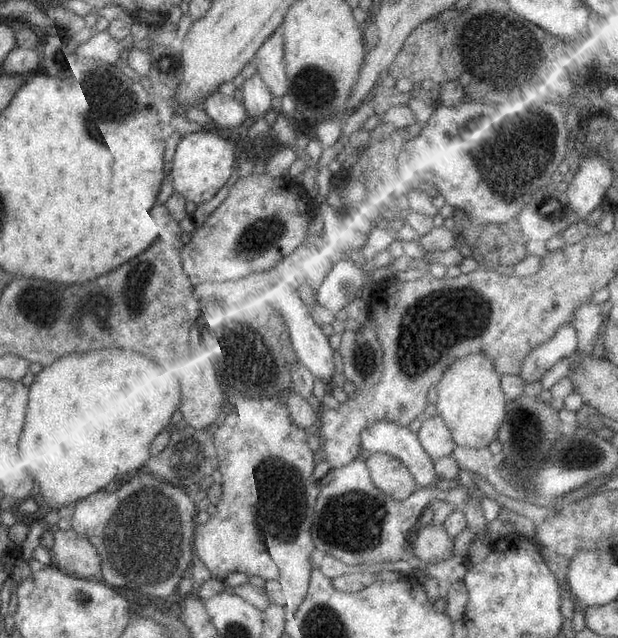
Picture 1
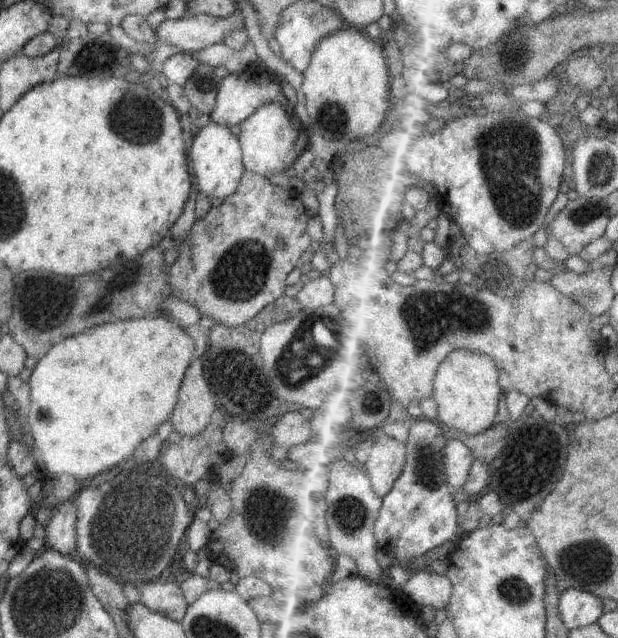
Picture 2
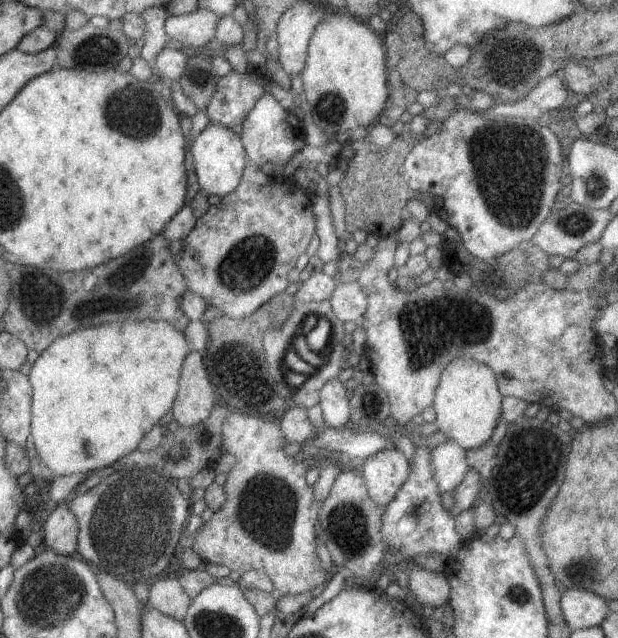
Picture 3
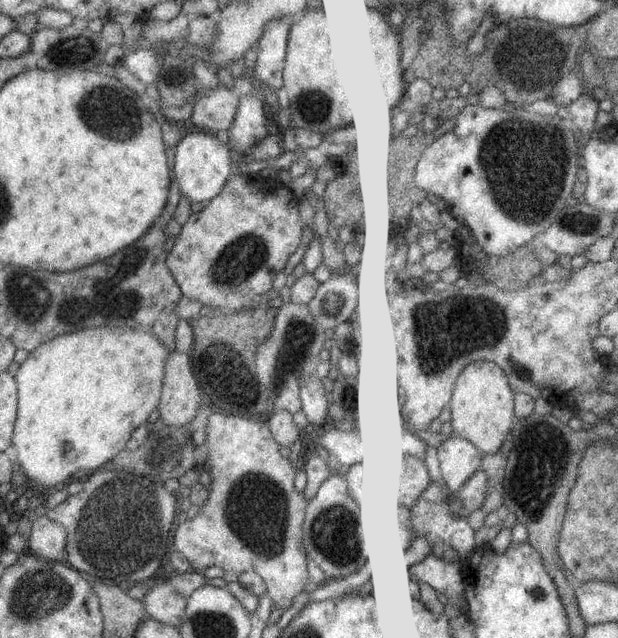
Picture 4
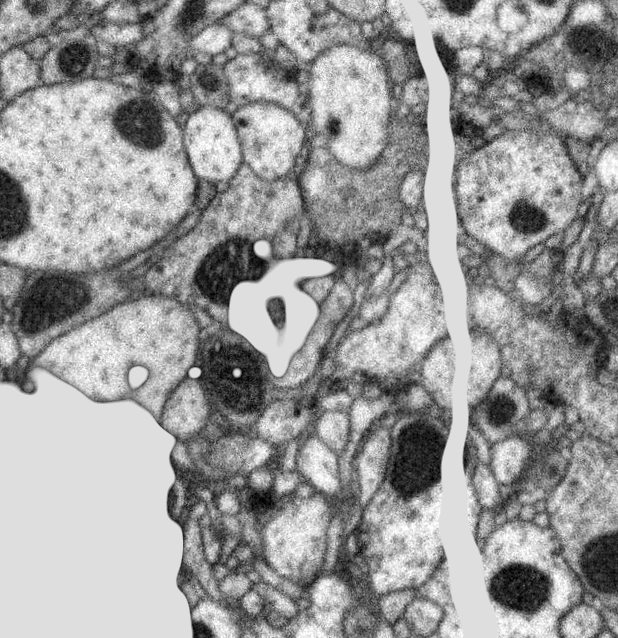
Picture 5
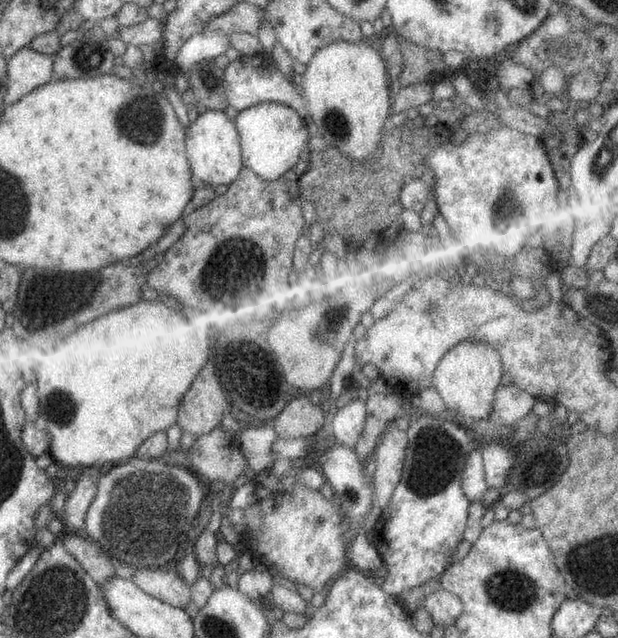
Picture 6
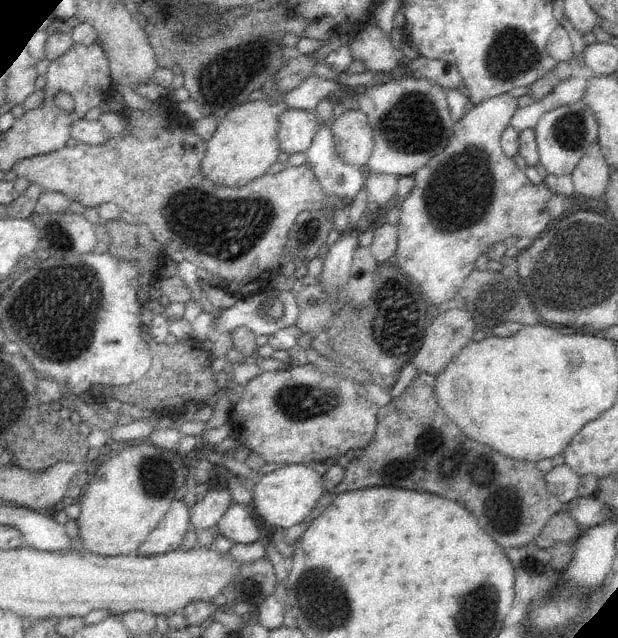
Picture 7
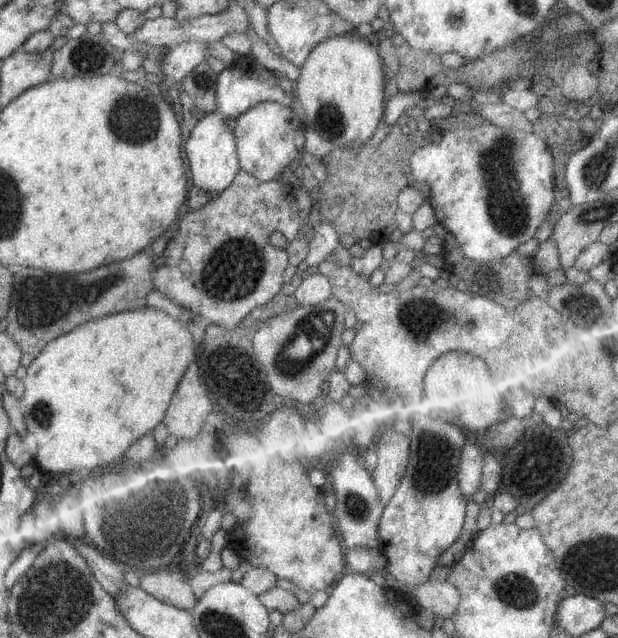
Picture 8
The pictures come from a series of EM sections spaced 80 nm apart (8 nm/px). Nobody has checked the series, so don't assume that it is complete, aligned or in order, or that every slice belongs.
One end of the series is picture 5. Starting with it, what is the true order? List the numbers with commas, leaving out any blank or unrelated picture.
5, 6, 8, 2, 3, 4, 7, 1

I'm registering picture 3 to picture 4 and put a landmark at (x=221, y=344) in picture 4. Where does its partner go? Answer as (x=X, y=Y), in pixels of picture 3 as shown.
(x=235, y=342)

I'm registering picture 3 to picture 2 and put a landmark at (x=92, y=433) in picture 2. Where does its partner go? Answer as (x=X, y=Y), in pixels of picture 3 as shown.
(x=93, y=428)

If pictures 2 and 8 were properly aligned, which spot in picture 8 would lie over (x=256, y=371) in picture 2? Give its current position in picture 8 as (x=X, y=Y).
(x=250, y=369)

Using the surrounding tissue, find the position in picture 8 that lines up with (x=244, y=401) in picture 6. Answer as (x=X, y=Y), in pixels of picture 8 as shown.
(x=232, y=405)

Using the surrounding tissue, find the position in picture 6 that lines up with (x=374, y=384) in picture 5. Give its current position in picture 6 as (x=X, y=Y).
(x=390, y=381)

